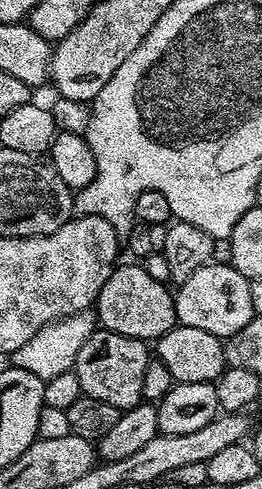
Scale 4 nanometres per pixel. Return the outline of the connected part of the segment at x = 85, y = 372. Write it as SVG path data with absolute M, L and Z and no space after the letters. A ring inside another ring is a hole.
M99 328L85 340L81 352L77 352L74 371L86 397L105 400L105 404L113 404L113 408L122 412L144 401L141 384L145 381L148 357L149 346L144 339Z

